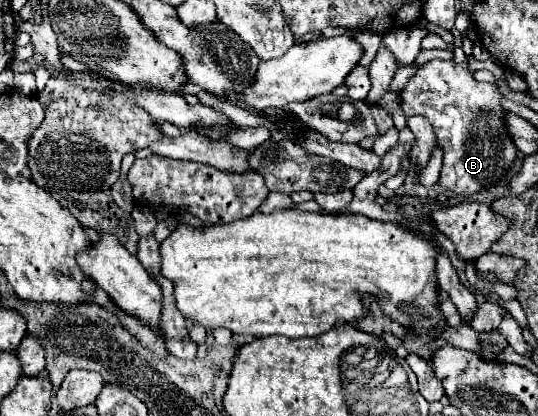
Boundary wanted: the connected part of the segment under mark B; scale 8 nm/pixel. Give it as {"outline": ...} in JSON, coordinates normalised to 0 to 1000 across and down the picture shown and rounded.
{"outline":[[[868,137],[868,161],[864,161],[864,151],[861,156],[846,151],[842,142],[838,147],[805,142],[805,147],[790,151],[757,195],[757,204],[742,224],[742,233],[745,233],[745,257],[749,257],[753,281],[786,276],[805,300],[812,344],[823,358],[823,406],[820,406],[816,440],[831,459],[842,459],[849,469],[864,469],[864,464],[879,469],[879,464],[894,459],[898,450],[916,450],[939,425],[939,416],[950,406],[954,387],[961,382],[965,363],[954,349],[954,334],[946,329],[946,320],[939,310],[942,262],[931,248],[931,224],[924,219],[924,209],[916,200],[883,195],[879,175],[872,171],[872,137]]]}

